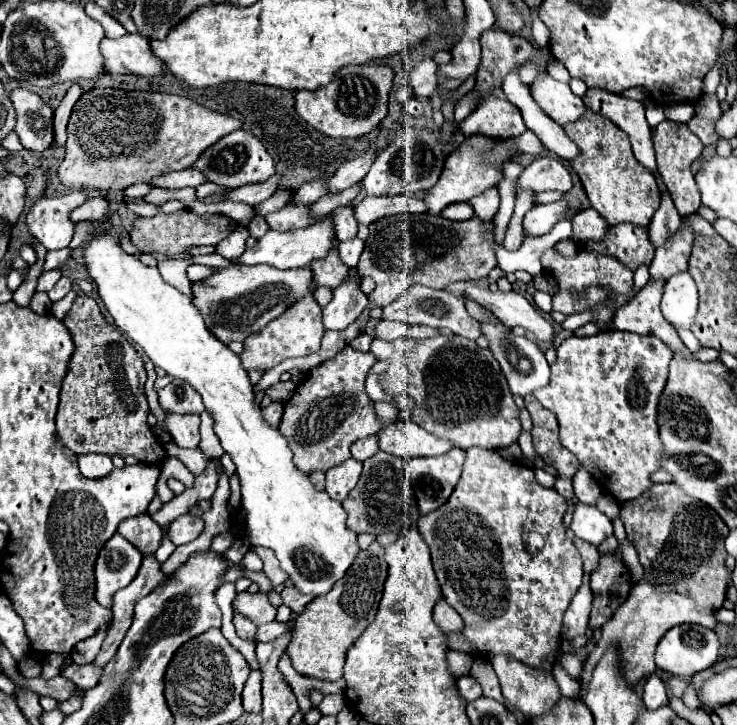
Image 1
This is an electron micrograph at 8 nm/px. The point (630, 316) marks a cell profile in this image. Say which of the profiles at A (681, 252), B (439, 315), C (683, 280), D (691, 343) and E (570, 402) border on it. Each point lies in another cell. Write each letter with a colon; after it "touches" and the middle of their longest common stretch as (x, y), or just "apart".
A: touches (657, 279)
B: apart
C: touches (661, 310)
D: touches (683, 342)
E: touches (646, 335)

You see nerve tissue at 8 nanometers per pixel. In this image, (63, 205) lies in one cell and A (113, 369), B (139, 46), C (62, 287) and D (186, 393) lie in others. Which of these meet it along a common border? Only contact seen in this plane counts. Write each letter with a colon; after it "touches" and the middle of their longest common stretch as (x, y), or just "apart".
A: apart
B: apart
C: apart
D: apart

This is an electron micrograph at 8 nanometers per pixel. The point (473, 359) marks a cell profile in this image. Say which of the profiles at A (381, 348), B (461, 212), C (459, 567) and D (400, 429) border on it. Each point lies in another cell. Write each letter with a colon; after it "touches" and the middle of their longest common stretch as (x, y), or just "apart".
A: touches (393, 348)
B: apart
C: touches (481, 447)
D: touches (432, 433)

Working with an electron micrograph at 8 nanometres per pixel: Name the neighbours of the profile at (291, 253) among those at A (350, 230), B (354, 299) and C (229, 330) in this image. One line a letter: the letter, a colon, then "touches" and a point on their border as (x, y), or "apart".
A: touches (335, 226)
B: apart
C: touches (261, 264)

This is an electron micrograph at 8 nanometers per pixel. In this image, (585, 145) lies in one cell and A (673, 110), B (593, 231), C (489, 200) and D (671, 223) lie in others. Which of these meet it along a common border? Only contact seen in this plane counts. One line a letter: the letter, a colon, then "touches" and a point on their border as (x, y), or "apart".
A: apart
B: touches (601, 215)
C: apart
D: touches (656, 209)

